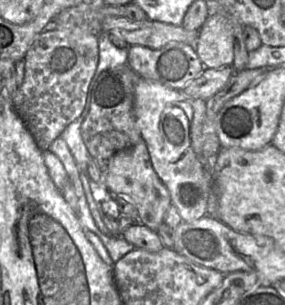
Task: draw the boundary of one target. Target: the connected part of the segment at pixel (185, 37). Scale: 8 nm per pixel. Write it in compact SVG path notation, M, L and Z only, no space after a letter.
M107 17L102 32L123 38L129 46L140 45L150 49L160 49L170 42L184 43L195 49L198 41L198 31L149 19L131 21L125 17Z

